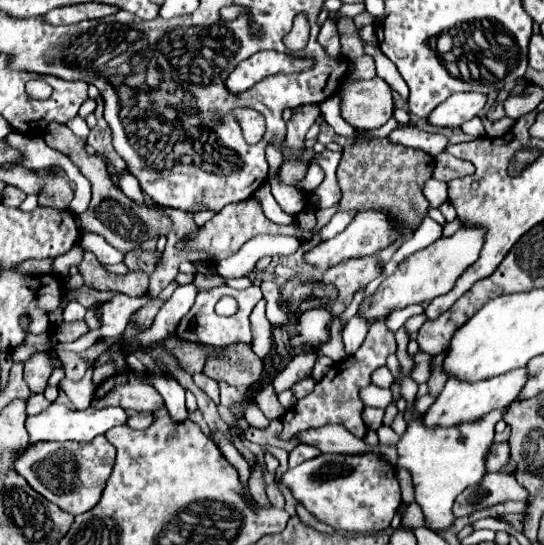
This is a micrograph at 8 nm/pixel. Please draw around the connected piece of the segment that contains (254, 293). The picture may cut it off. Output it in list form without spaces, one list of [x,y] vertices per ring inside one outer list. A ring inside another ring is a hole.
[[[216,287],[216,289],[210,289],[210,291],[204,291],[204,293],[198,293],[196,297],[196,303],[194,307],[190,309],[188,313],[188,325],[186,329],[182,329],[182,325],[178,327],[178,335],[184,339],[184,341],[194,341],[194,343],[204,343],[204,345],[228,345],[228,343],[234,343],[234,341],[244,341],[244,343],[250,343],[252,341],[252,331],[250,331],[250,313],[254,309],[254,305],[262,299],[262,293],[258,287],[250,287],[250,289],[244,289],[244,291],[238,291],[238,289],[232,289],[232,287]],[[222,297],[234,297],[238,301],[238,311],[230,317],[222,317],[216,313],[216,303],[222,299]]]

